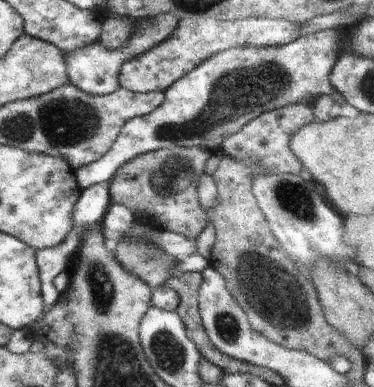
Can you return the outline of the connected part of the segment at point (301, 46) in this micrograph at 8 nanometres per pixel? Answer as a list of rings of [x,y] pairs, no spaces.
[[[326,29],[317,34],[300,36],[294,42],[282,46],[228,48],[226,52],[218,52],[216,56],[210,56],[208,60],[204,60],[202,64],[192,68],[186,76],[176,80],[166,90],[164,102],[156,110],[145,117],[134,117],[124,124],[118,138],[114,140],[112,148],[100,160],[95,160],[88,166],[75,170],[76,182],[82,189],[109,182],[116,174],[116,170],[122,164],[126,164],[128,160],[132,160],[140,154],[164,148],[194,147],[212,152],[221,146],[225,138],[238,132],[245,124],[261,114],[276,110],[276,108],[284,108],[284,106],[300,102],[312,101],[314,103],[320,96],[332,96],[334,100],[343,101],[342,96],[330,84],[330,74],[341,52],[343,36],[342,29]]]

